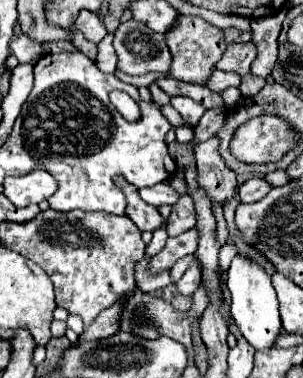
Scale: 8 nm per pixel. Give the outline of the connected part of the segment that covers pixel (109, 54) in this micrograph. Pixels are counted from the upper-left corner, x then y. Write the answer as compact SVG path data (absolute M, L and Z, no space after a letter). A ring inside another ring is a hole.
M108 34L100 44L98 44L98 68L102 72L114 72L116 70L116 54L112 46L112 34Z

